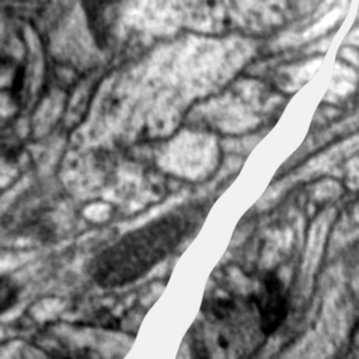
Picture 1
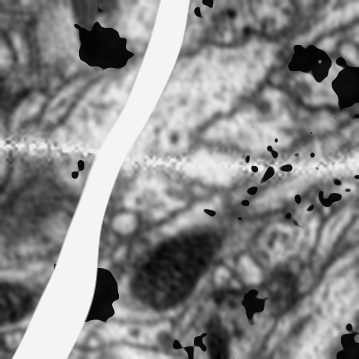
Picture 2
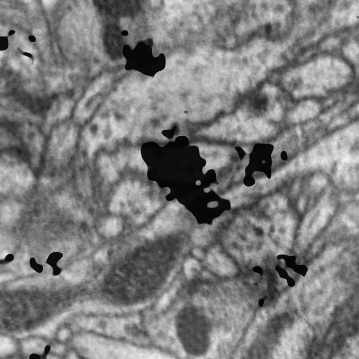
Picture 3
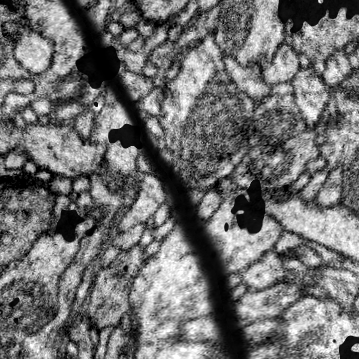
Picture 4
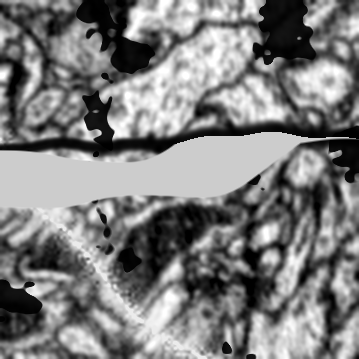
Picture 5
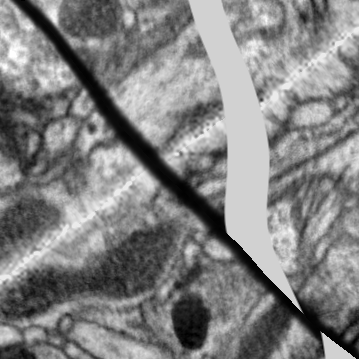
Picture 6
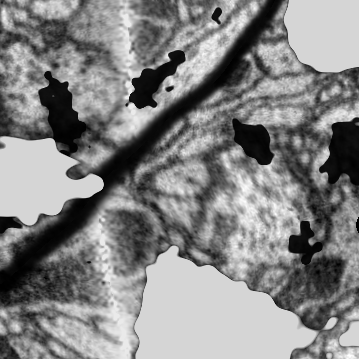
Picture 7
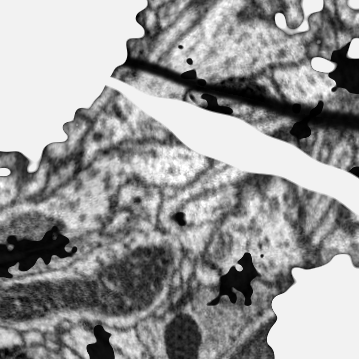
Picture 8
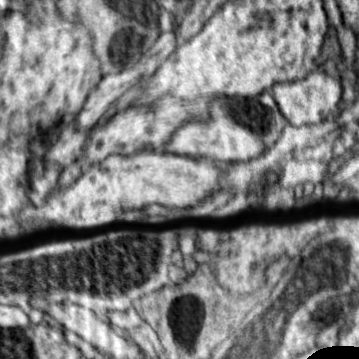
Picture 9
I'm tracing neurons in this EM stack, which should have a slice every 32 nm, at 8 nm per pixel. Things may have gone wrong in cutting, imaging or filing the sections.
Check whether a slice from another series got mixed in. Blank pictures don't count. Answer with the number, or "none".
4

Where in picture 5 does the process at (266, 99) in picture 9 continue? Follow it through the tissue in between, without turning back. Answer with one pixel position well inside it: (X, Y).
(260, 105)

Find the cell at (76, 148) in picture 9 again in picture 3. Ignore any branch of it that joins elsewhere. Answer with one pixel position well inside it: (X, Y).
(61, 146)

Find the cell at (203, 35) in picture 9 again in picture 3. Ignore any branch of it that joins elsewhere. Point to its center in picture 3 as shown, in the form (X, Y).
(155, 104)

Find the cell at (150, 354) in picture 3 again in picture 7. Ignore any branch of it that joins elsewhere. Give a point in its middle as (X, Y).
(82, 338)

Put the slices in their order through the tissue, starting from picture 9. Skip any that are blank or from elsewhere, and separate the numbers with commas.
9, 7, 8, 6, 3, 2, 1, 5

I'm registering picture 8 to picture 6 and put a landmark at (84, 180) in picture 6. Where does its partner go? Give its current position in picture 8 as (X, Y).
(88, 191)

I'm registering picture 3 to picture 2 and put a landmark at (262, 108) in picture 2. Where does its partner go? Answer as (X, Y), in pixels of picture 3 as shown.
(259, 105)

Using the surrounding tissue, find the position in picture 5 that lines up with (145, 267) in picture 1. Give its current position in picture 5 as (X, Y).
(156, 273)

